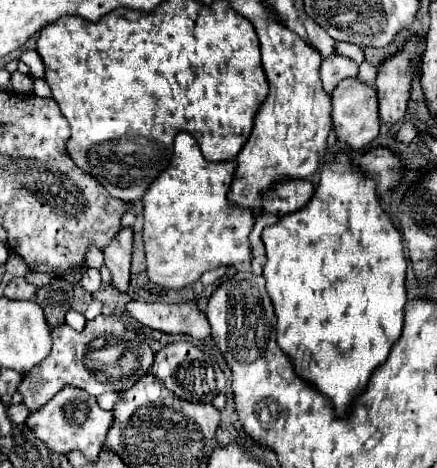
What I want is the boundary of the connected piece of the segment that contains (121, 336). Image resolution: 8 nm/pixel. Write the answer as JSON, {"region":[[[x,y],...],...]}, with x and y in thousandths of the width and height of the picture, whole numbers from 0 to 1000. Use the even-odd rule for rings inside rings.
{"region":[[[261,671],[206,684],[192,709],[174,709],[156,692],[146,692],[119,705],[114,756],[101,765],[101,774],[82,778],[64,799],[55,799],[41,838],[55,846],[55,863],[69,880],[101,868],[146,825],[183,829],[211,846],[229,846],[238,838],[284,838],[343,791],[348,769],[352,752],[343,748],[343,739],[334,731],[316,731],[316,722],[297,714]],[[288,756],[297,756],[302,765],[288,765]]]}

